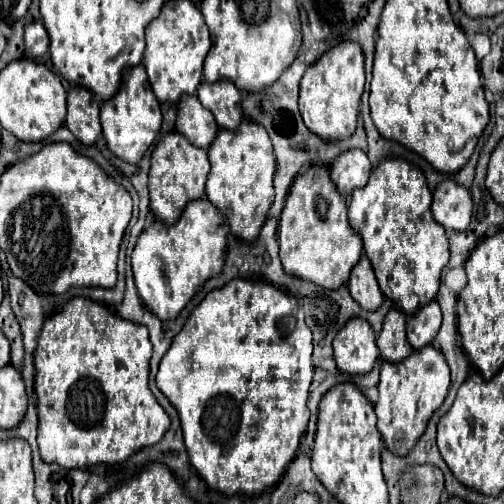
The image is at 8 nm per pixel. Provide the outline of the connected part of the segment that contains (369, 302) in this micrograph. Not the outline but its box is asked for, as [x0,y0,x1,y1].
[348,254,384,310]

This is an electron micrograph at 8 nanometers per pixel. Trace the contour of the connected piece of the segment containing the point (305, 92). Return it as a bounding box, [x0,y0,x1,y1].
[300,42,364,140]

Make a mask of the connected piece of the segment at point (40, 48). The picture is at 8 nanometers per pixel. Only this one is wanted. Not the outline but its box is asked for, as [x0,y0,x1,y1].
[24,22,48,58]

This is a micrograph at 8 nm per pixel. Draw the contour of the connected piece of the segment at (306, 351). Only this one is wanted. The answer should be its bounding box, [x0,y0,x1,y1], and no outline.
[156,278,314,494]

